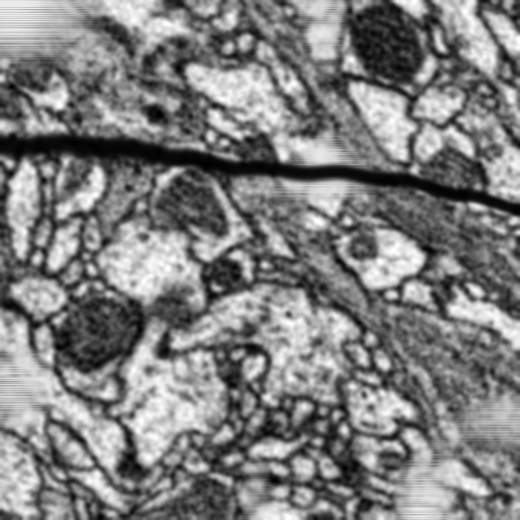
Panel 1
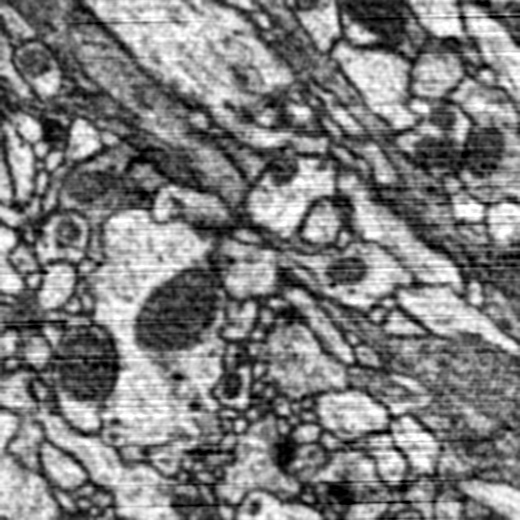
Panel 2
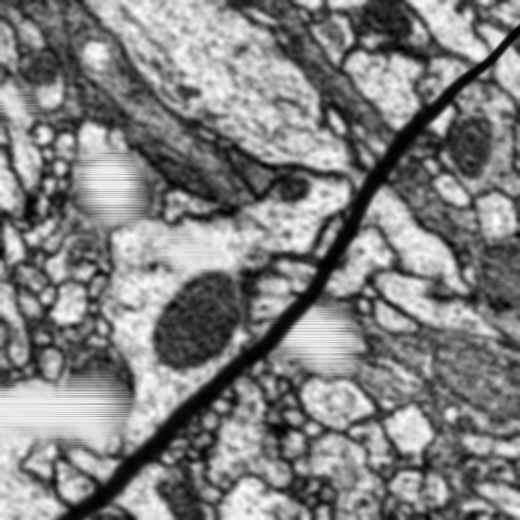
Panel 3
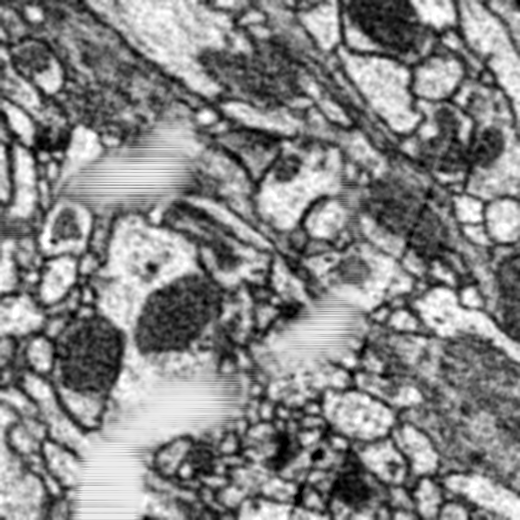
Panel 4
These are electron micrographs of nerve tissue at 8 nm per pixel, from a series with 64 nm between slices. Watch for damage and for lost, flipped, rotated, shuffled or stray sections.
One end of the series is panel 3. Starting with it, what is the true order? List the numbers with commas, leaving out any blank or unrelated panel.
3, 2, 4, 1

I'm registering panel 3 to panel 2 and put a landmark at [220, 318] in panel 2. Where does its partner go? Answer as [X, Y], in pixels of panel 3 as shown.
[237, 334]

